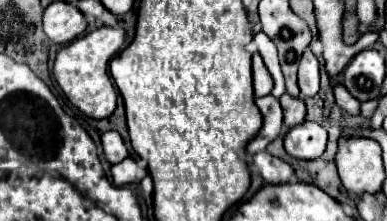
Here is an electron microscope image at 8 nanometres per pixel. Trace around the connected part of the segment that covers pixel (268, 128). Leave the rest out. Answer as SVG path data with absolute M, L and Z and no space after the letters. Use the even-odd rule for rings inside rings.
M269 94L263 98L255 98L255 104L263 116L263 126L257 132L257 136L247 144L247 154L251 154L251 156L265 150L267 144L279 136L281 126L283 126L283 112L281 112L277 98L273 98Z

